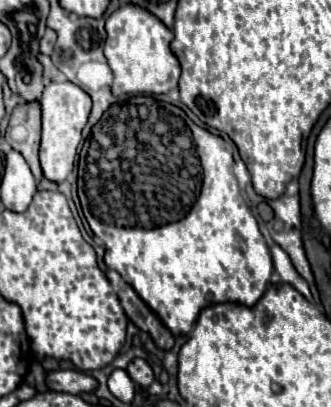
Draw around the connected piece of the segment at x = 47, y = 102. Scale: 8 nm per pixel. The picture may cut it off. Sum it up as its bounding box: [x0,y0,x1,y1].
[40,81,92,183]

